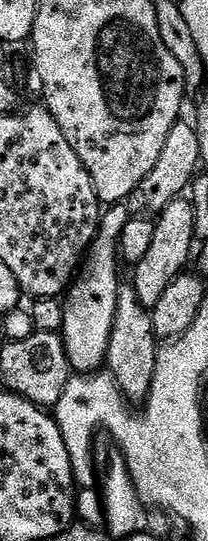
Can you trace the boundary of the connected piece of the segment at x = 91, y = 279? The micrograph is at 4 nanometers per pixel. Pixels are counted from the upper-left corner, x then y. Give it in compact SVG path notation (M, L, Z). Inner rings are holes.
M125 204L110 205L102 213L89 253L85 255L73 285L64 295L65 315L59 334L65 341L67 360L74 371L97 372L105 366L107 340L111 340L111 332L115 329L116 322L113 321L117 318L117 301L121 298L121 282L117 279L119 247L123 228L127 228L130 217Z

